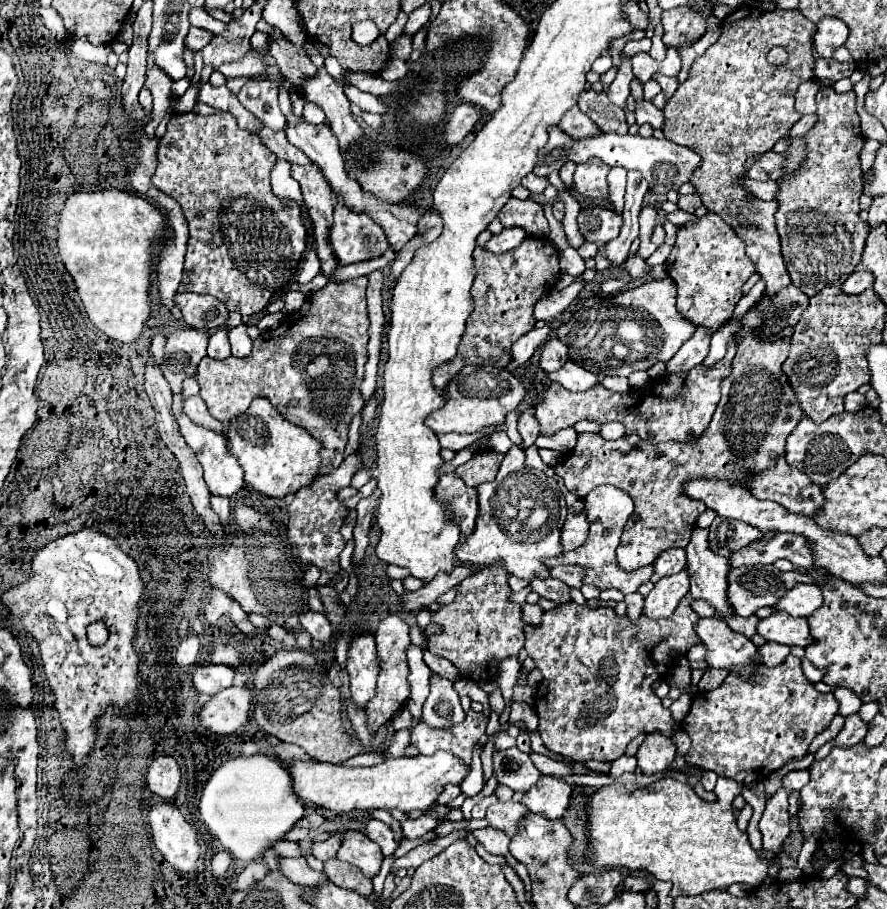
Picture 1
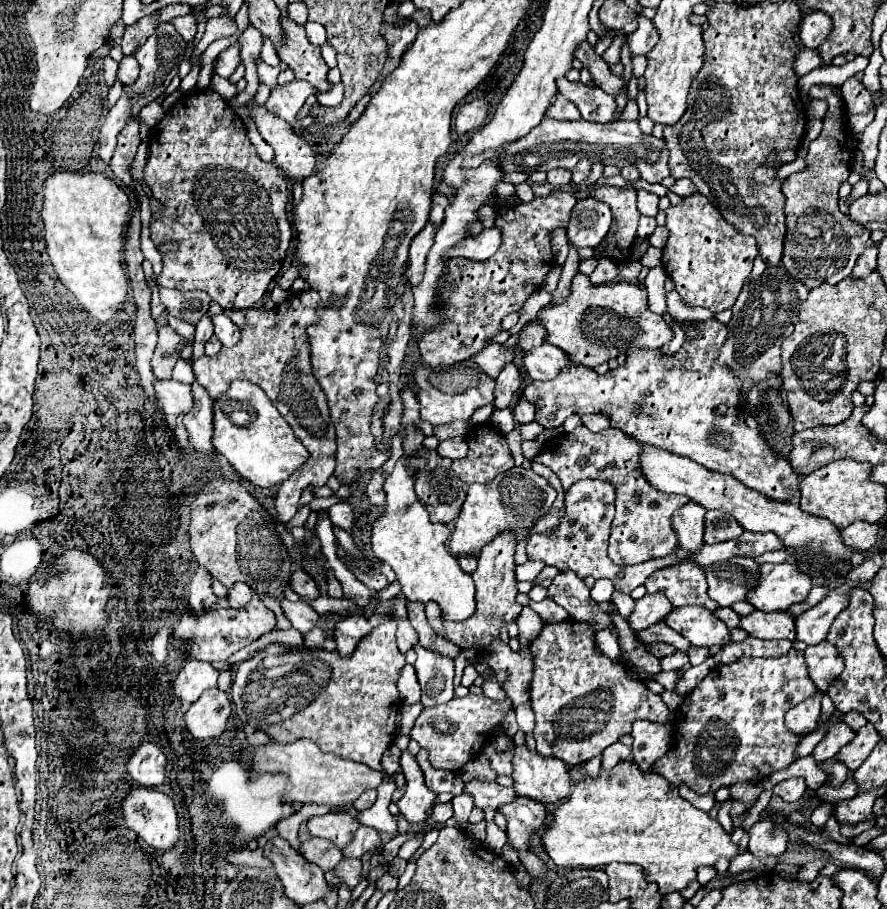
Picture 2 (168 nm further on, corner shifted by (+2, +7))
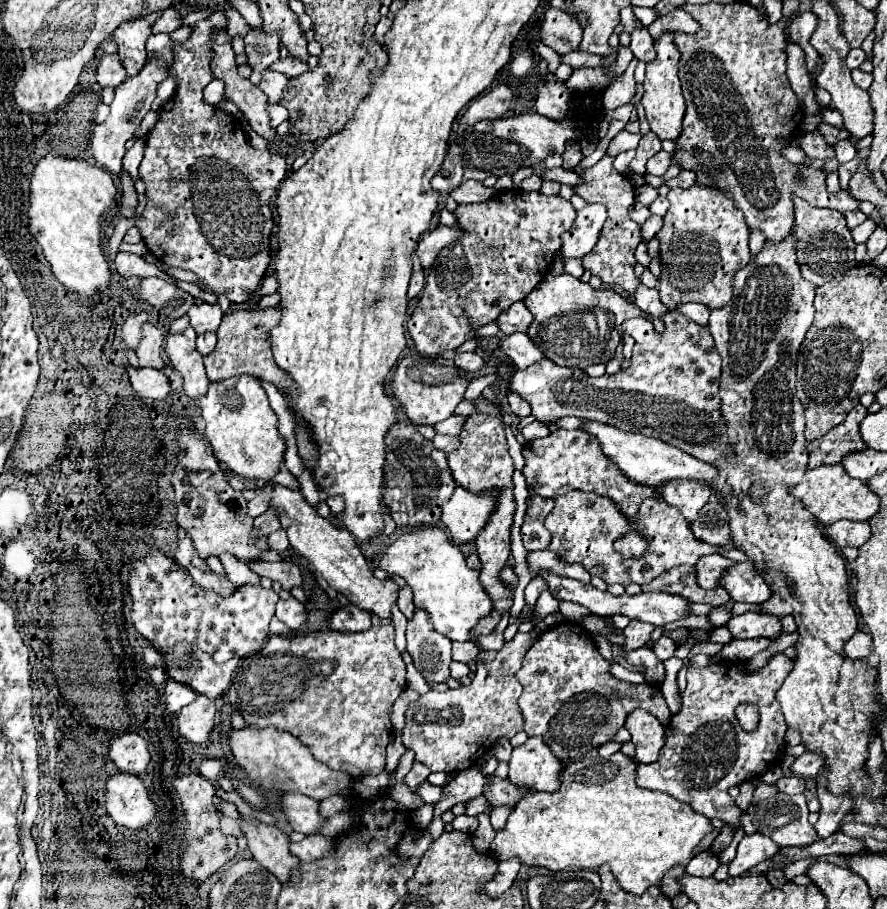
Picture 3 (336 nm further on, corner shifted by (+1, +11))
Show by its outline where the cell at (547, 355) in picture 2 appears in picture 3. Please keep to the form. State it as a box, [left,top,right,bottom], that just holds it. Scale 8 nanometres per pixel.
[501,332,545,368]

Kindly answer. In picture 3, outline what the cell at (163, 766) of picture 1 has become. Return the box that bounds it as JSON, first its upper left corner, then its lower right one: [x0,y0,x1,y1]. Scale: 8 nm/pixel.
[109,732,151,776]

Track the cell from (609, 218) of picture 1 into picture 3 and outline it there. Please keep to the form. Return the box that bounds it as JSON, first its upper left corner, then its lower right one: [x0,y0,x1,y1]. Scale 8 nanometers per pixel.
[563,204,607,258]

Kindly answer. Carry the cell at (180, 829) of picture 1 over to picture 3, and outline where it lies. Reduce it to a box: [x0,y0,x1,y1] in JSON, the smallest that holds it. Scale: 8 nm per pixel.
[105,772,157,830]

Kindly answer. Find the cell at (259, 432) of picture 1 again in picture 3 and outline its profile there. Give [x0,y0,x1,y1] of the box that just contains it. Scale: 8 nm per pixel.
[199,374,287,482]

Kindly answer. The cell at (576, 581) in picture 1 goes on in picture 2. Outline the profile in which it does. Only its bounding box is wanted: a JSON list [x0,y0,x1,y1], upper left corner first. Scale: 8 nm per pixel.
[532,566,558,586]

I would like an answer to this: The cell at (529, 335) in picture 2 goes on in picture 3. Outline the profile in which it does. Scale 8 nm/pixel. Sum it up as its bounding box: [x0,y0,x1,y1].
[497,302,533,334]

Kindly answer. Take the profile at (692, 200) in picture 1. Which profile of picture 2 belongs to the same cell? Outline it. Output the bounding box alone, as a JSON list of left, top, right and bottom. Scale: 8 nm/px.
[670,178,696,196]

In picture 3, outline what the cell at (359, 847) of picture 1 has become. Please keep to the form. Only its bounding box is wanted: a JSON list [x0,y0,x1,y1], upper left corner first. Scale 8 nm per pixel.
[283,792,327,834]

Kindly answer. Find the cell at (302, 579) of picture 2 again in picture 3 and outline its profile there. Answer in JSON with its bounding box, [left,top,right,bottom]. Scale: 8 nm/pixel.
[249,560,303,590]

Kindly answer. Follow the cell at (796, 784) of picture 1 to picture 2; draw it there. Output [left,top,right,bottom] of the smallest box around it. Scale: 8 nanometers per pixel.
[772,778,806,802]

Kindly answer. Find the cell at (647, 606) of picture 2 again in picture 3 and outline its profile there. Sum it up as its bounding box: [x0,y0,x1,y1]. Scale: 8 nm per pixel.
[623,620,655,650]

